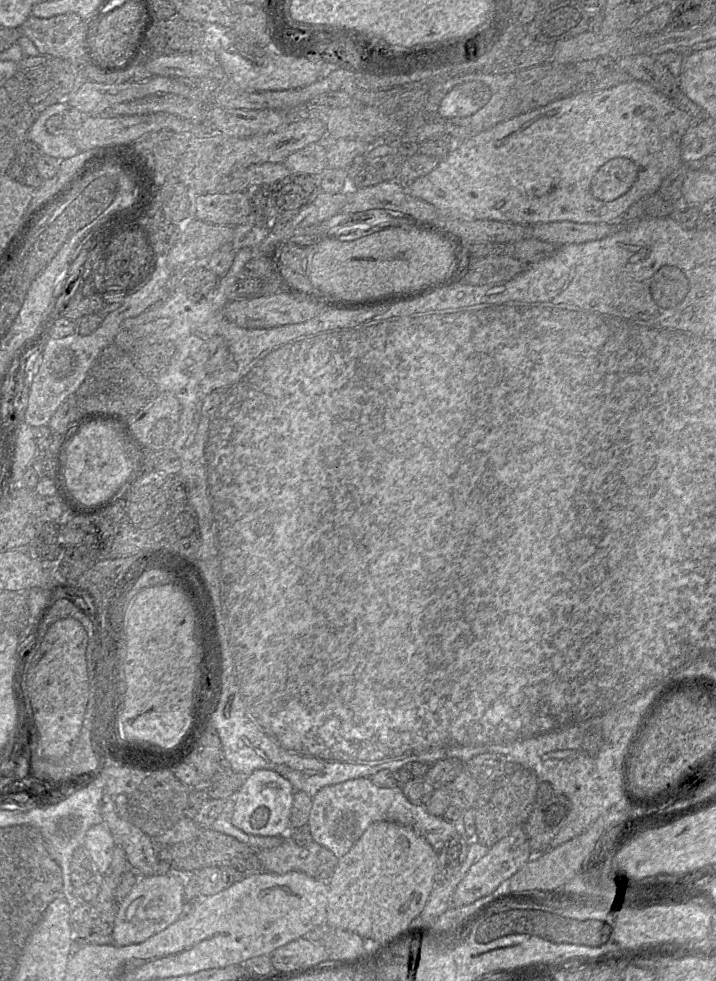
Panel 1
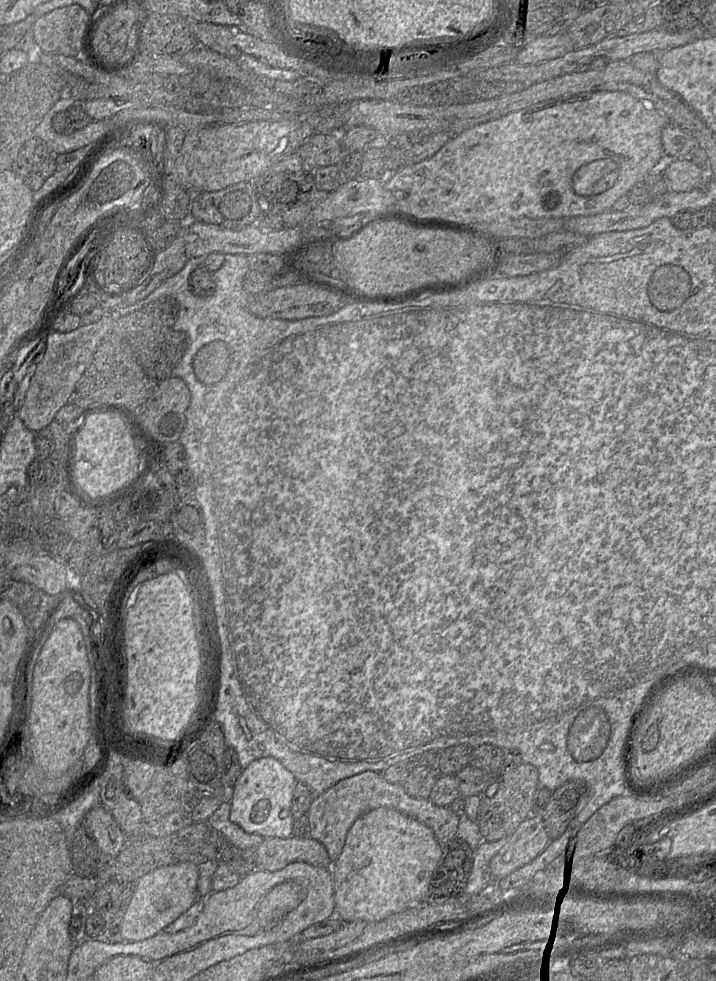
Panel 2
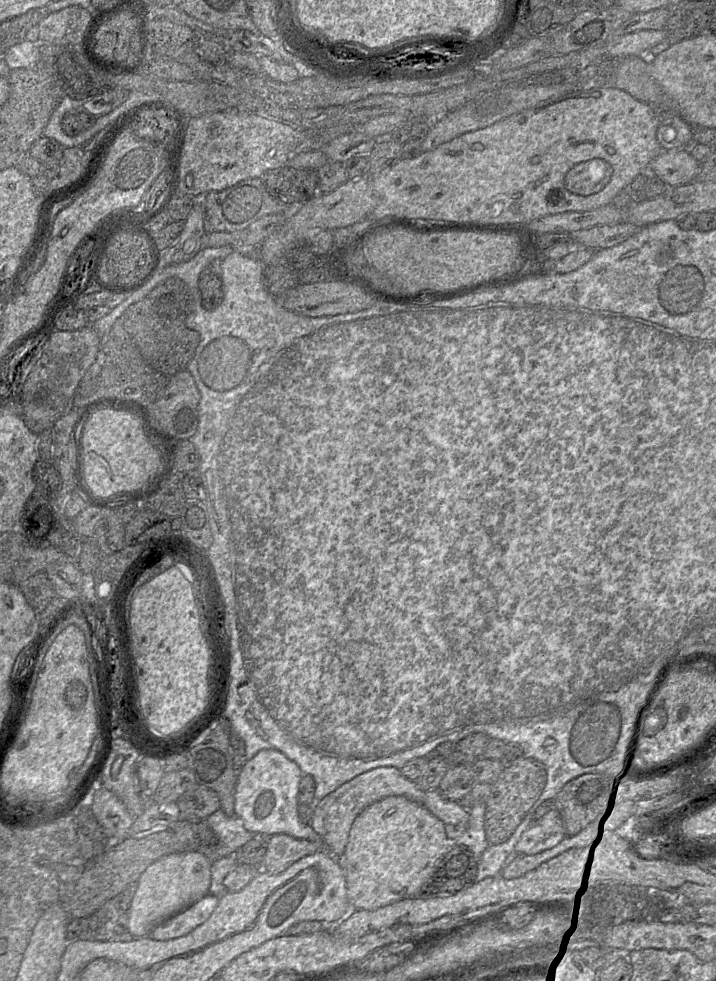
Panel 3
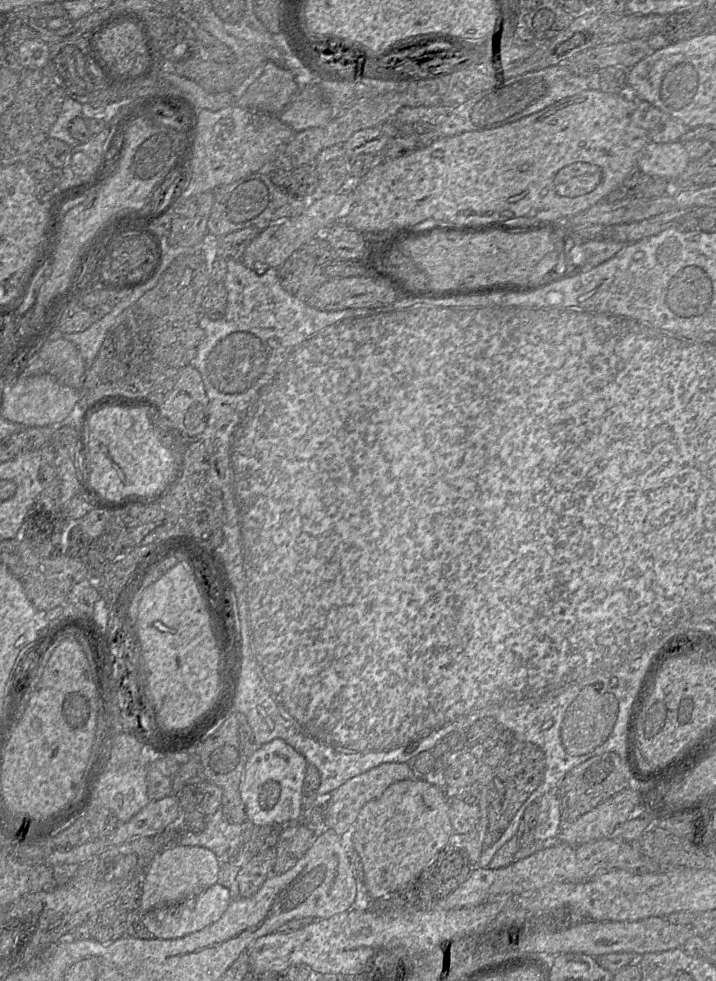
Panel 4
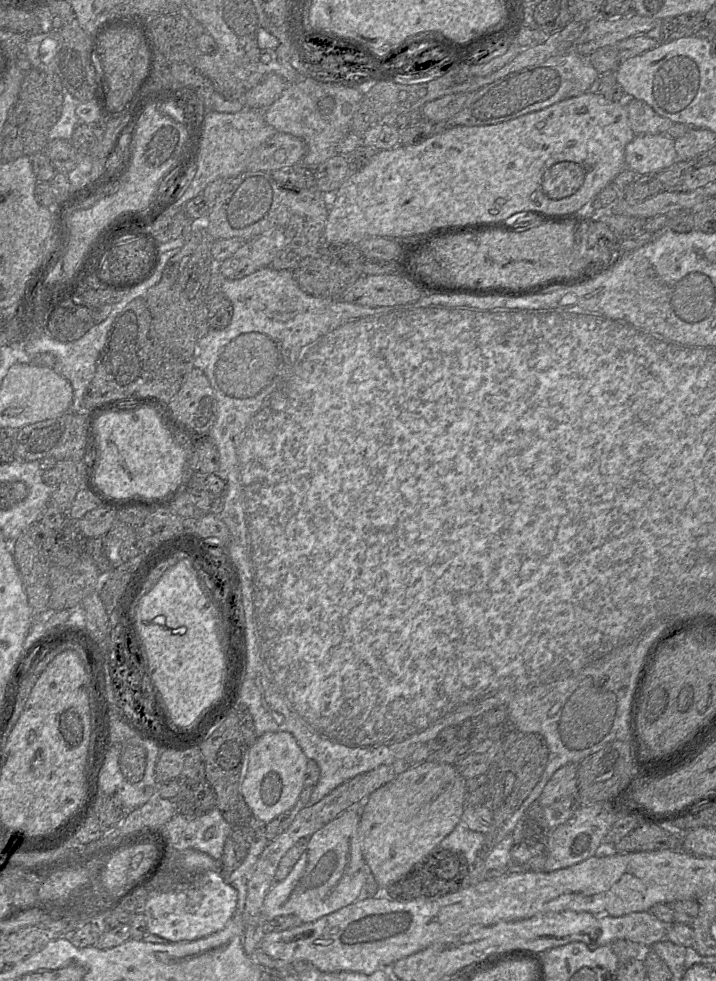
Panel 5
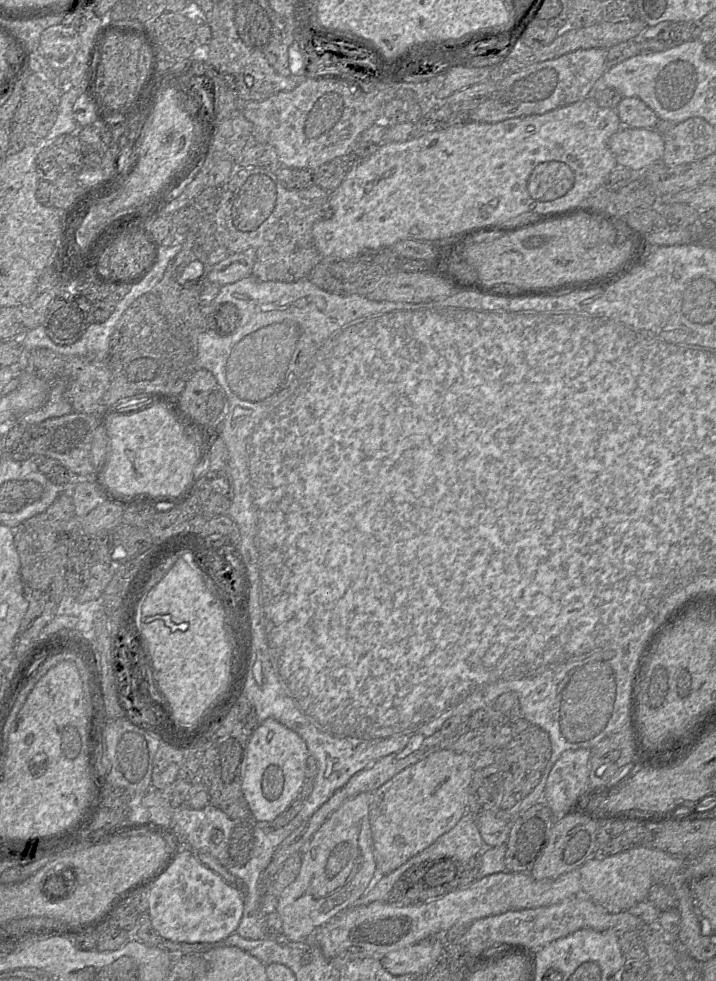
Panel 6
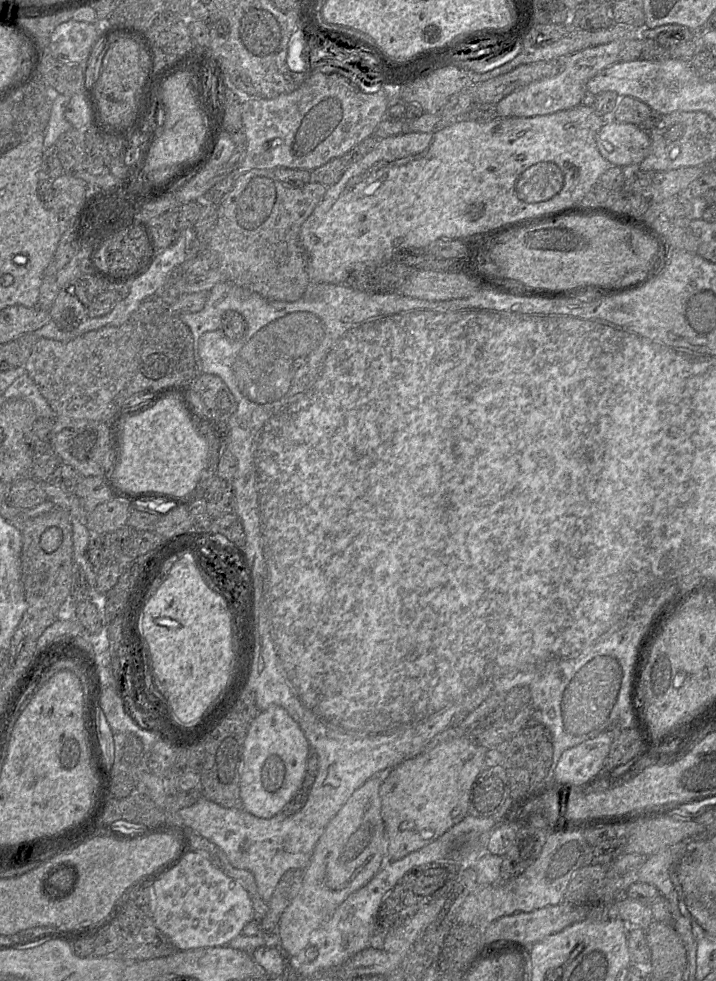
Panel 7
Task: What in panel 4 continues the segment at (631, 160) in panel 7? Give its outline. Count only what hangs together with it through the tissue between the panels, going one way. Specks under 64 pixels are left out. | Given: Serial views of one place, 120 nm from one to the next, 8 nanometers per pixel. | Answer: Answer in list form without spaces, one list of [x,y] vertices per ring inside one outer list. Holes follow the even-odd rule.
[[[650,142],[638,153],[637,169],[647,176],[673,182],[684,172],[689,162],[683,143]]]

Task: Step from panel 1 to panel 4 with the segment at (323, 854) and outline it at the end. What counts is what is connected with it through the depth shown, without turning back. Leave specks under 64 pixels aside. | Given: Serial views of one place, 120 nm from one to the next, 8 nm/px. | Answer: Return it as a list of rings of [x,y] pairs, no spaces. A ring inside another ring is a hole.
[[[302,823],[287,824],[276,843],[274,874],[284,874],[306,854],[316,839],[316,833]]]

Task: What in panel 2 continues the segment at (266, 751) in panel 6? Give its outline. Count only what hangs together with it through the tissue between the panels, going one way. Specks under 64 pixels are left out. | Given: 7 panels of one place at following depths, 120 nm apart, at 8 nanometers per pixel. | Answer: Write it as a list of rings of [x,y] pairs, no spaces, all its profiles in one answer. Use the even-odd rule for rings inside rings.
[[[262,757],[252,761],[234,784],[230,820],[247,833],[263,838],[293,837],[292,798],[296,784],[294,775],[277,759]]]

